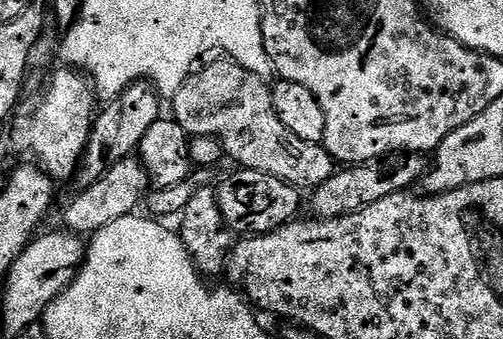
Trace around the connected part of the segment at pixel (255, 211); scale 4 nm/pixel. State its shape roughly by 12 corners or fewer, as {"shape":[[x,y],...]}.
{"shape":[[237,168],[216,187],[234,235],[298,217],[298,187]]}

